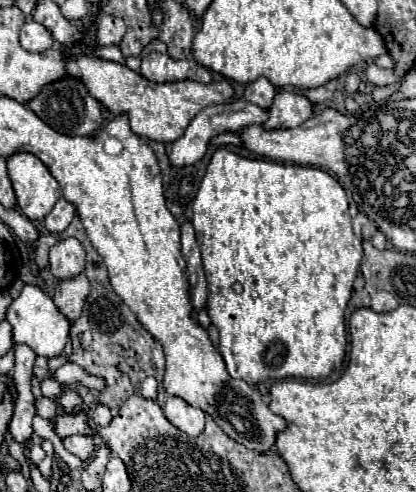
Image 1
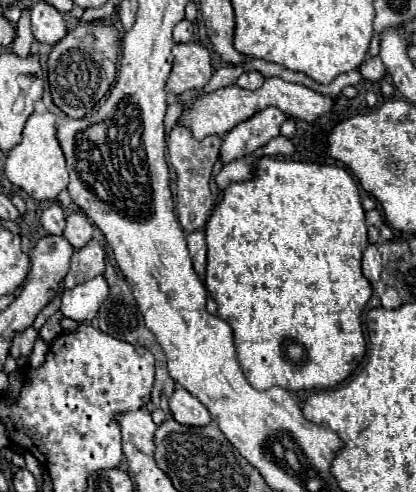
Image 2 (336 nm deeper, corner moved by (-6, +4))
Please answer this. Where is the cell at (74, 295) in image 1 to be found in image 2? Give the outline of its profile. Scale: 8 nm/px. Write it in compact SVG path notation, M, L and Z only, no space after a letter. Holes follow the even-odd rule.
M92 239L74 253L70 271L64 279L64 287L72 289L102 273L104 273L104 247L96 239Z

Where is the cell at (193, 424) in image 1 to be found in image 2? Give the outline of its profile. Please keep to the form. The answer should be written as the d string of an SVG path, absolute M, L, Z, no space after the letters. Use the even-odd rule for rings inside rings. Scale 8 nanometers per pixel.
M176 387L174 395L170 397L170 411L174 419L180 425L190 425L190 427L202 427L210 423L210 413L208 409L194 397L190 395L184 387Z

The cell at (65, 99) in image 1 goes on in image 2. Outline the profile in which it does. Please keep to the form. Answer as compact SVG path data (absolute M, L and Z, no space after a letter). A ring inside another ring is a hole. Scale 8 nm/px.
M82 23L62 41L58 41L48 57L48 81L54 103L72 119L80 119L108 93L116 79L118 63L118 31L112 25Z

